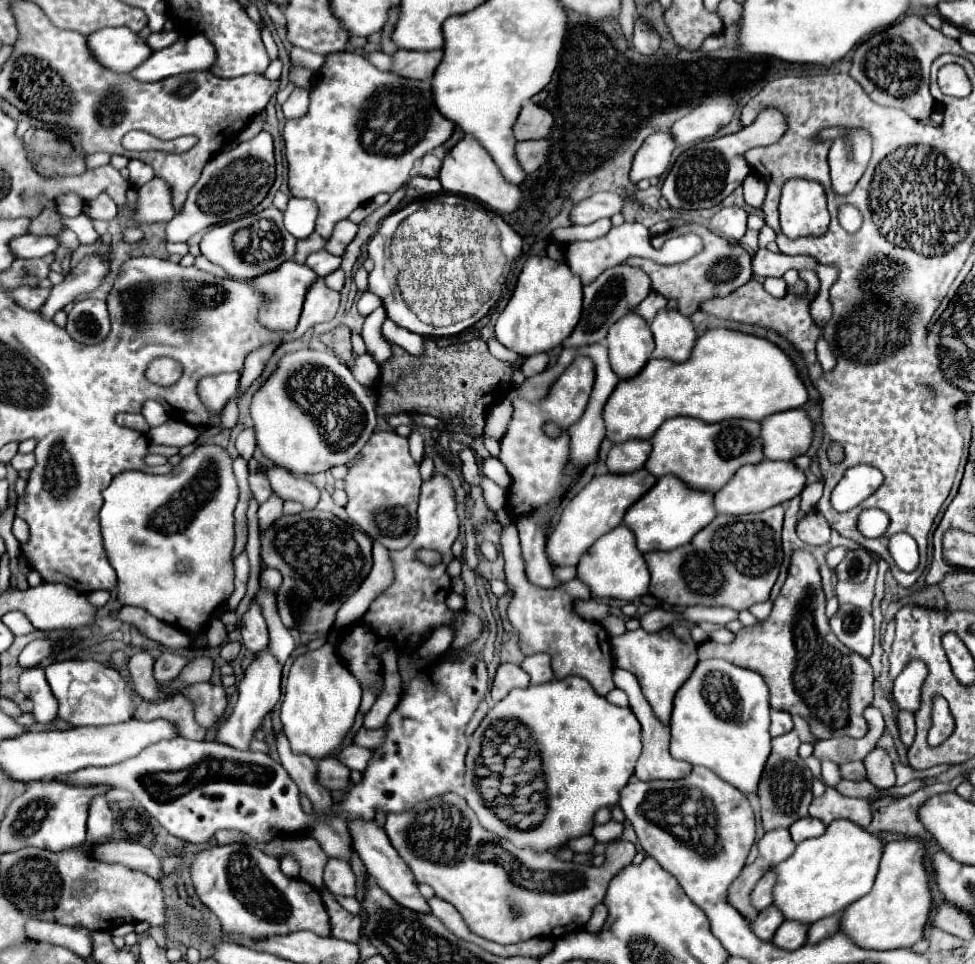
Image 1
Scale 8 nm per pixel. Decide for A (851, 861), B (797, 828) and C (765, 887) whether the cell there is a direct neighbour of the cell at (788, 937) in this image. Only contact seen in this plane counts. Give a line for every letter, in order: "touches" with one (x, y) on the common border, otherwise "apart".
A: touches (798, 921)
B: apart
C: apart

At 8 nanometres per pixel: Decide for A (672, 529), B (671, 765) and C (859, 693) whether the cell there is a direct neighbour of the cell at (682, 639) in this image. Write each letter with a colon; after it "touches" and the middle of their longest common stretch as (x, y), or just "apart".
A: apart
B: touches (643, 694)
C: touches (697, 653)

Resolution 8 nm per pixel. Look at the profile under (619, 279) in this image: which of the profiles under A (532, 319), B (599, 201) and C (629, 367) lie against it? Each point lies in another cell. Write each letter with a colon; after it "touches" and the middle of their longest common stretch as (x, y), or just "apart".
A: touches (579, 318)
B: apart
C: touches (614, 323)

